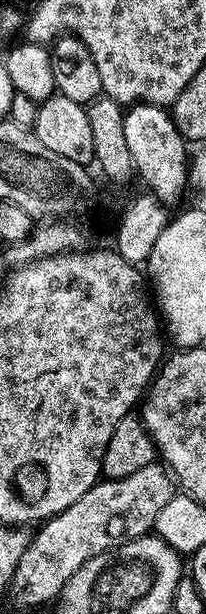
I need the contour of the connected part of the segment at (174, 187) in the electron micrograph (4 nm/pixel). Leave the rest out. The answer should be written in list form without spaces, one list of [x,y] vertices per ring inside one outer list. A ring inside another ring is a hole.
[[[139,103],[124,112],[124,140],[127,141],[134,172],[146,183],[148,190],[161,201],[177,199],[190,182],[190,160],[185,157],[186,139],[173,123],[172,114],[155,103]]]

